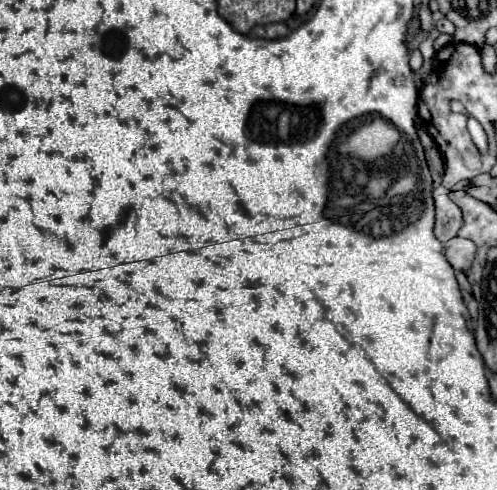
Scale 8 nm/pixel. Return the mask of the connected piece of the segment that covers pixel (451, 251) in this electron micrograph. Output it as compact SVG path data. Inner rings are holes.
M453 237L445 243L445 253L447 253L447 261L451 263L451 267L455 271L467 273L471 267L471 261L475 259L477 247L473 241L463 239L463 237Z

